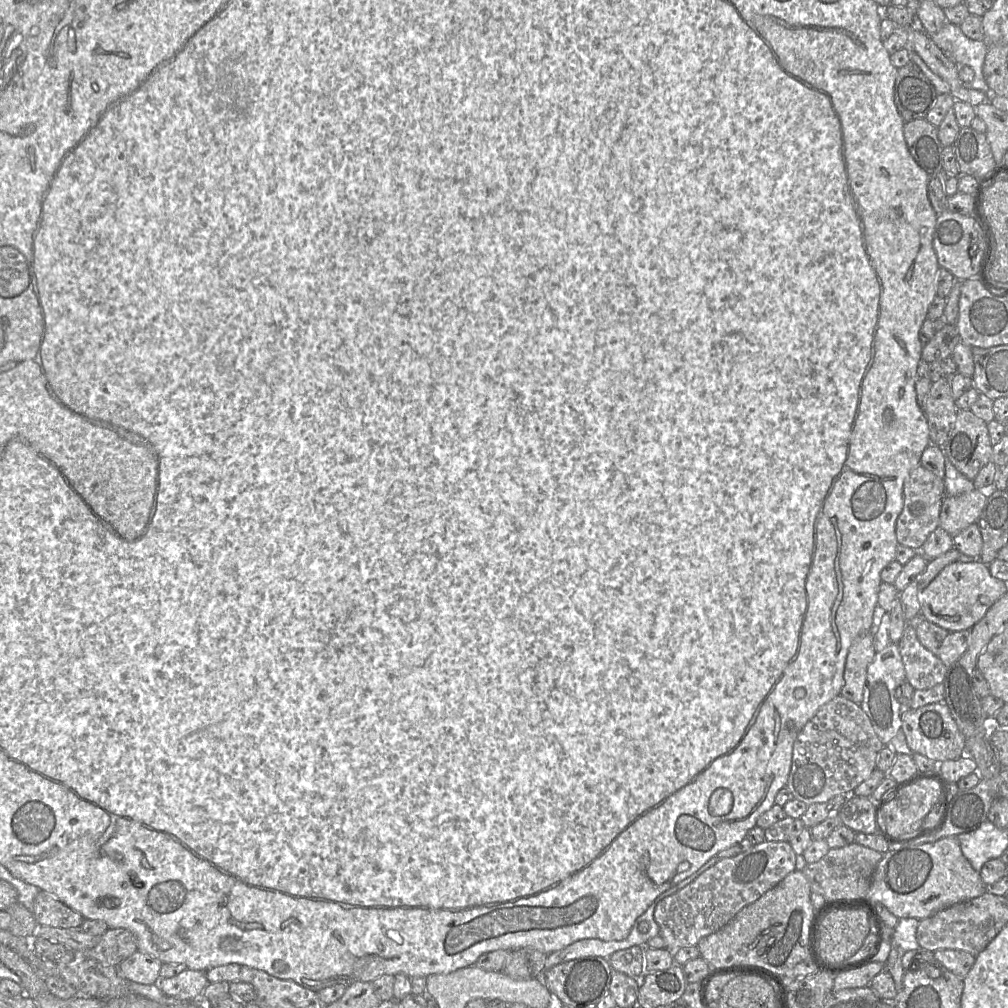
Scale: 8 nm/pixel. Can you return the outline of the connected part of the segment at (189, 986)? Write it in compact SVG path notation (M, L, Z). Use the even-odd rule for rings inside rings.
M187 968L173 977L161 978L158 987L168 997L183 1002L198 1002L210 983L205 972Z

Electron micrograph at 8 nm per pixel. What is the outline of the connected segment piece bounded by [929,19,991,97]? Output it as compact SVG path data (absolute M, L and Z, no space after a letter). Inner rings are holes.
M946 23L935 34L929 35L931 40L958 66L969 66L974 71L971 83L964 83L969 88L980 90L991 96L990 88L983 76L983 64L987 53L987 45L983 40L968 38L959 25Z

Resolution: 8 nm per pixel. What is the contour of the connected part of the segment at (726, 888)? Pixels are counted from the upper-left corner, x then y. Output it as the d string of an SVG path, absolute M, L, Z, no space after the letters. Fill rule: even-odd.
M764 841L736 856L719 860L690 884L657 904L654 918L659 925L659 935L665 942L665 948L674 956L682 947L696 946L701 938L721 929L740 910L755 902L779 884L789 873L795 871L795 863L796 853L790 843L786 841Z

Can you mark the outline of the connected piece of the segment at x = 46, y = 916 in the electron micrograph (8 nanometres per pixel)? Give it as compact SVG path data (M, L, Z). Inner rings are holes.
M41 890L34 899L32 913L39 926L79 928L84 921L80 913Z

